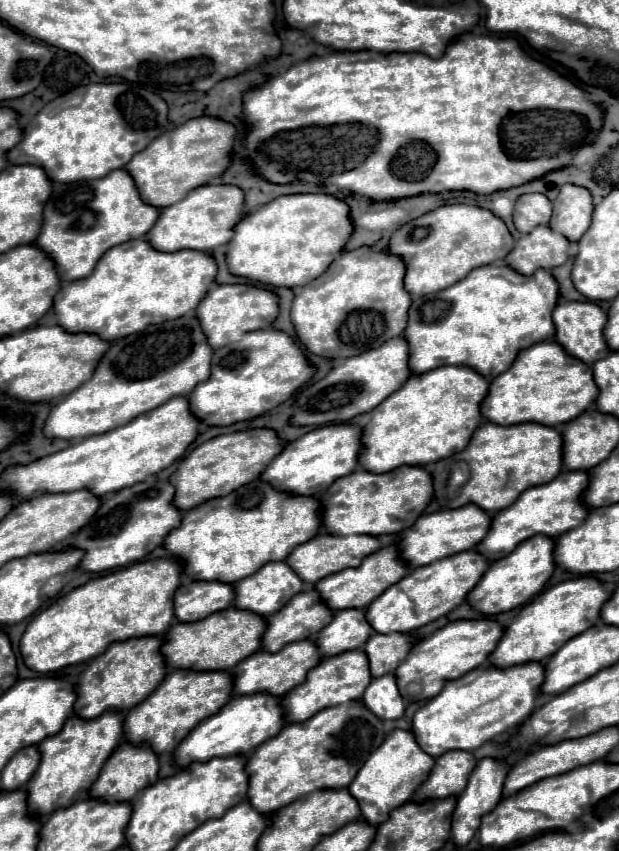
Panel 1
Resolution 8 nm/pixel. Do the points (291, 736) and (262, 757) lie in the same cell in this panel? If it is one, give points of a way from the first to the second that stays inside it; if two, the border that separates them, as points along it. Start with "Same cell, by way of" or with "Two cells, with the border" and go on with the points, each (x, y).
Same cell, by way of (280, 741)

